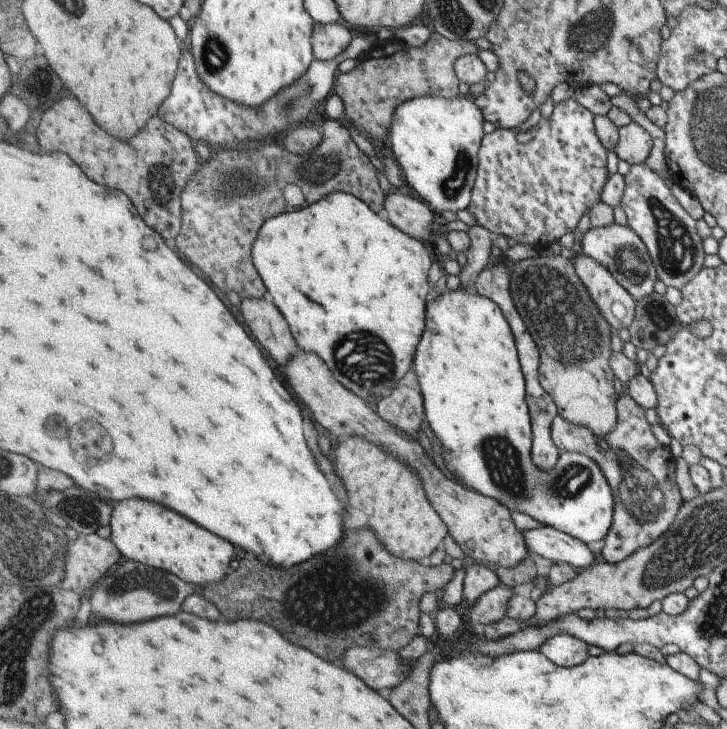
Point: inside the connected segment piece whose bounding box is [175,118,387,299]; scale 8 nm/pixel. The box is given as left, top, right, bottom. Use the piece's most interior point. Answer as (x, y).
(238, 190)

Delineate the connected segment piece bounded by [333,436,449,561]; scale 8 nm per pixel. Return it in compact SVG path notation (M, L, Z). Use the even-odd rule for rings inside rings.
M351 436L342 441L336 448L333 468L337 468L347 486L351 506L361 508L369 516L371 530L375 530L377 538L391 554L413 561L432 556L448 538L449 528L429 502L419 474L369 440Z

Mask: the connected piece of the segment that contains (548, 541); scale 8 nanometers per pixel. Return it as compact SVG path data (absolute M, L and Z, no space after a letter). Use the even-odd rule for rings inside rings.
M543 525L523 531L527 548L554 564L568 563L574 568L587 569L595 564L597 556L583 540Z

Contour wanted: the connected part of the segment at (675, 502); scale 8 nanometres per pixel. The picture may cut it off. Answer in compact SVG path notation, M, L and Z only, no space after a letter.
M629 393L619 394L617 406L619 416L617 428L611 434L607 434L605 444L601 443L601 438L597 438L597 434L591 428L572 424L560 415L557 416L552 425L552 438L557 444L557 448L562 453L572 451L593 458L612 486L615 495L616 514L614 515L612 530L605 538L605 550L602 551L602 556L606 561L614 564L627 561L631 554L634 554L637 550L645 546L651 546L653 542L664 537L665 534L669 534L670 527L675 522L675 518L677 518L677 514L683 505L683 498L681 498L681 492L679 492L679 486L677 486L677 480L675 480L677 460L671 454L669 446L661 444L653 436L653 432L651 432L652 423L647 420L646 410L639 406Z

